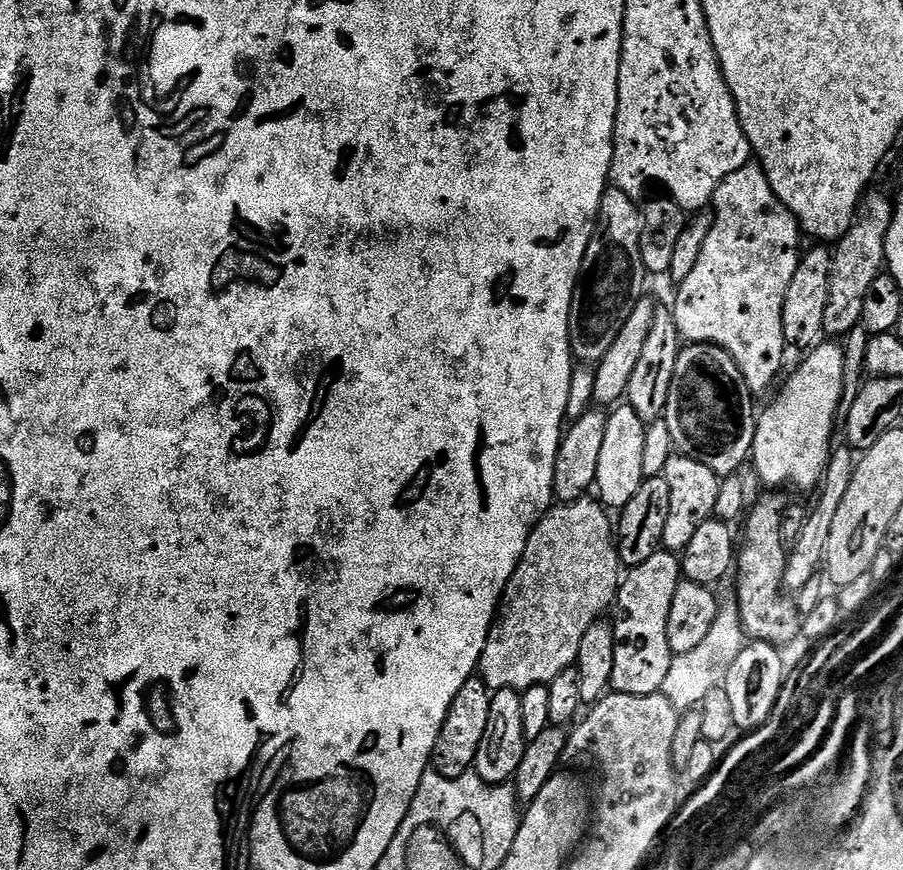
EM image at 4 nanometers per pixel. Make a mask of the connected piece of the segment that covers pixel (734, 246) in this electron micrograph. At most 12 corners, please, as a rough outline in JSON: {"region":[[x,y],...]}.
{"region":[[759,163],[711,193],[679,281],[688,342],[736,359],[753,394],[784,364],[802,257]]}

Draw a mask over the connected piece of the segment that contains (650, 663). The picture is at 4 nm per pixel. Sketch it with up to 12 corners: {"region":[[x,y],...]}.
{"region":[[628,580],[615,621],[621,693],[654,695],[674,659],[681,581]]}

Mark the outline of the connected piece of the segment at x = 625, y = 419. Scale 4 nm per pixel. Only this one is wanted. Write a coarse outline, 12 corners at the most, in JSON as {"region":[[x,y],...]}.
{"region":[[627,402],[608,412],[595,487],[623,510],[646,479],[649,425]]}

